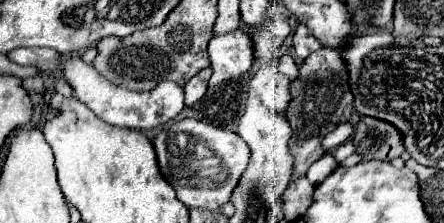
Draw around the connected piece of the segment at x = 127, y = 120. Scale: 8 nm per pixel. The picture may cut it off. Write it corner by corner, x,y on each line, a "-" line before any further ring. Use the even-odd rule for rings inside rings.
76,55
66,57
62,67
64,67
64,77
66,77
68,85
72,85
72,89
74,89
74,95
88,109
92,109
102,121
116,125
116,127
154,129
154,127
164,125
170,119
174,119
184,107
184,91
182,91
180,85
176,85
172,81
162,81
160,85
156,85
156,89
138,93
138,91
130,91
130,89
124,89
124,87
114,87
100,73
96,73
96,69
92,65
84,63

